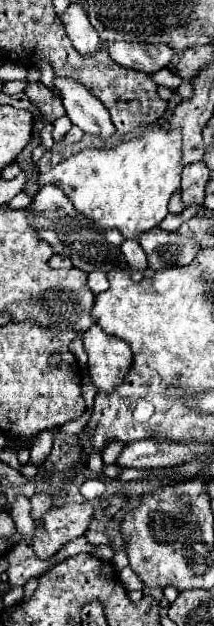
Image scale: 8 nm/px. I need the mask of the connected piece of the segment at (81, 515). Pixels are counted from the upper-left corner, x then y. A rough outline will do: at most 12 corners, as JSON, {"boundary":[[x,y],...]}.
{"boundary":[[91,502],[51,508],[35,528],[33,550],[51,558],[83,536]]}

